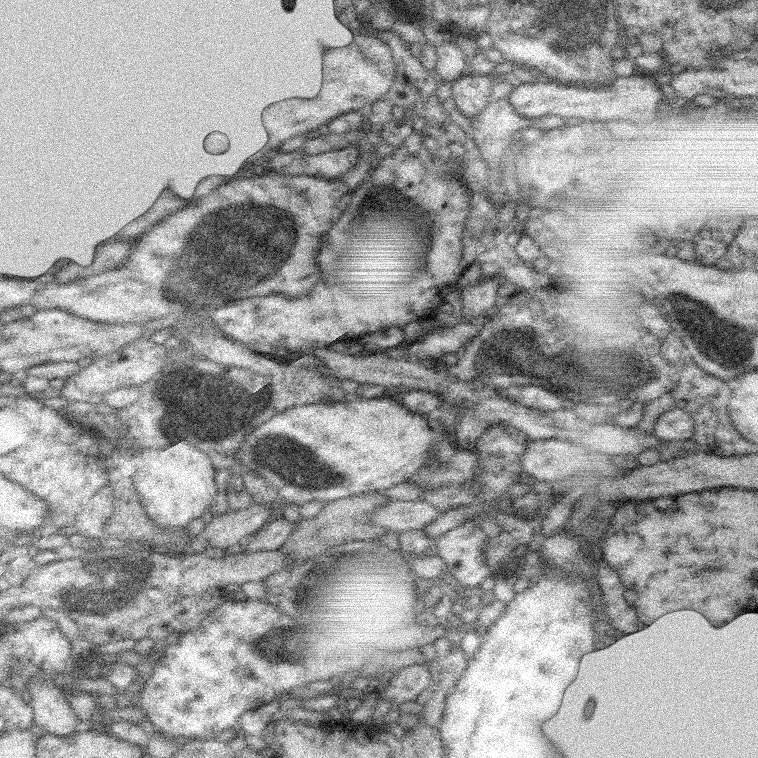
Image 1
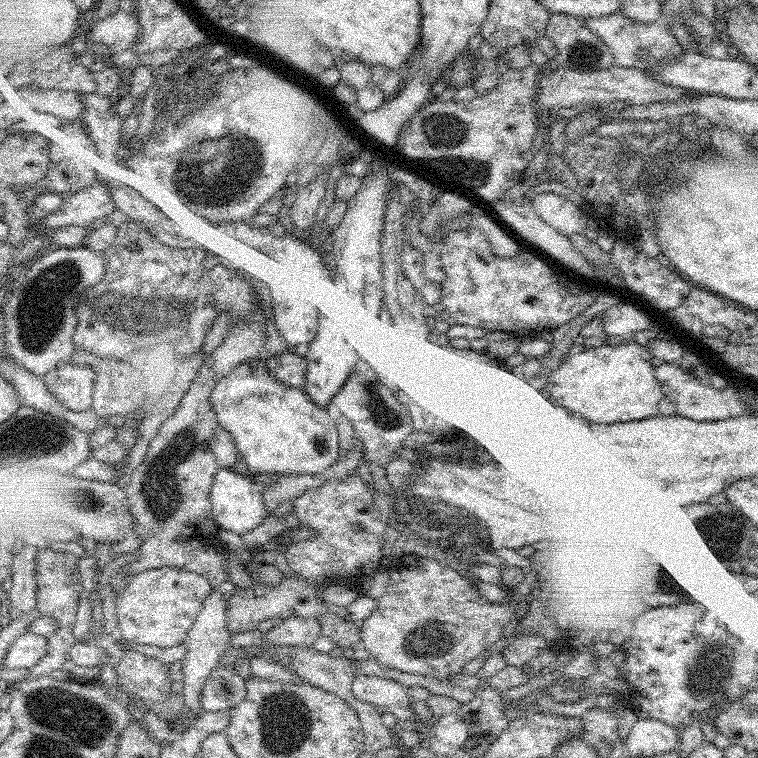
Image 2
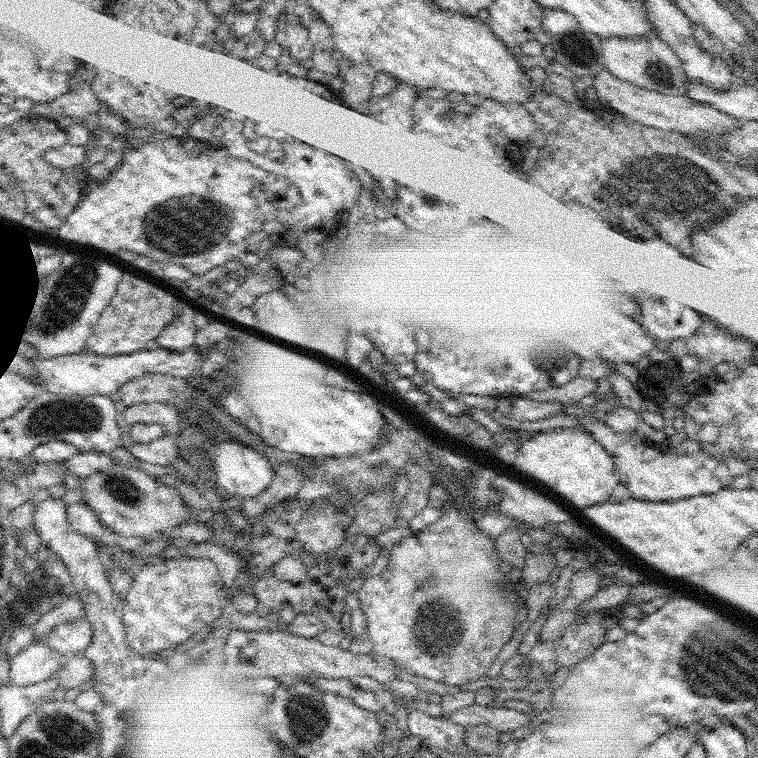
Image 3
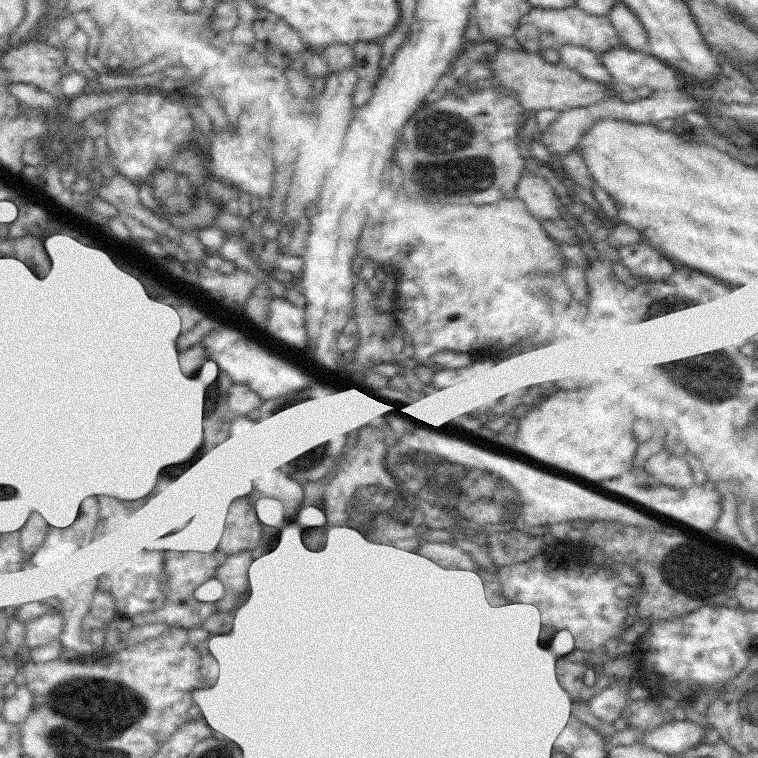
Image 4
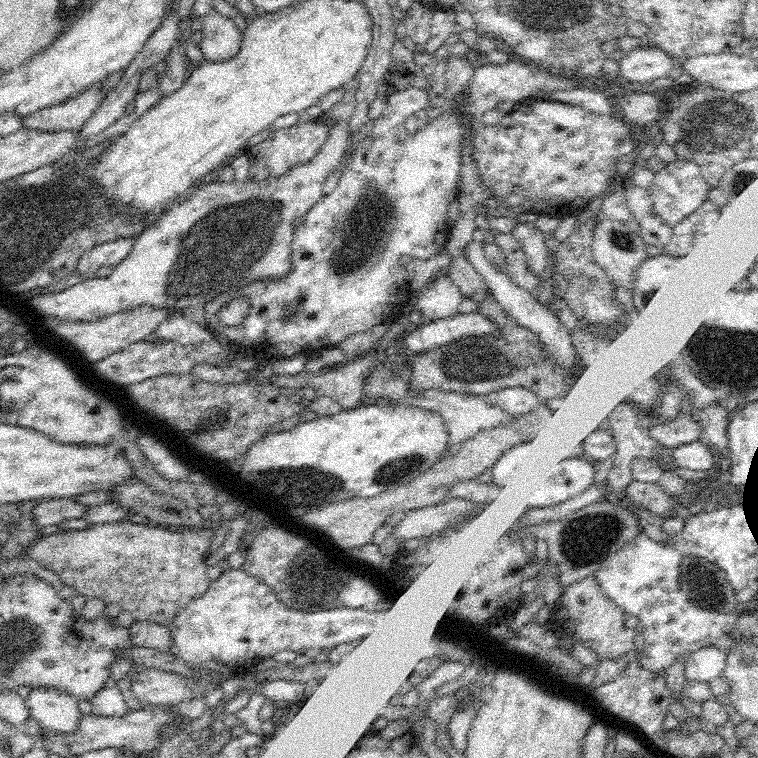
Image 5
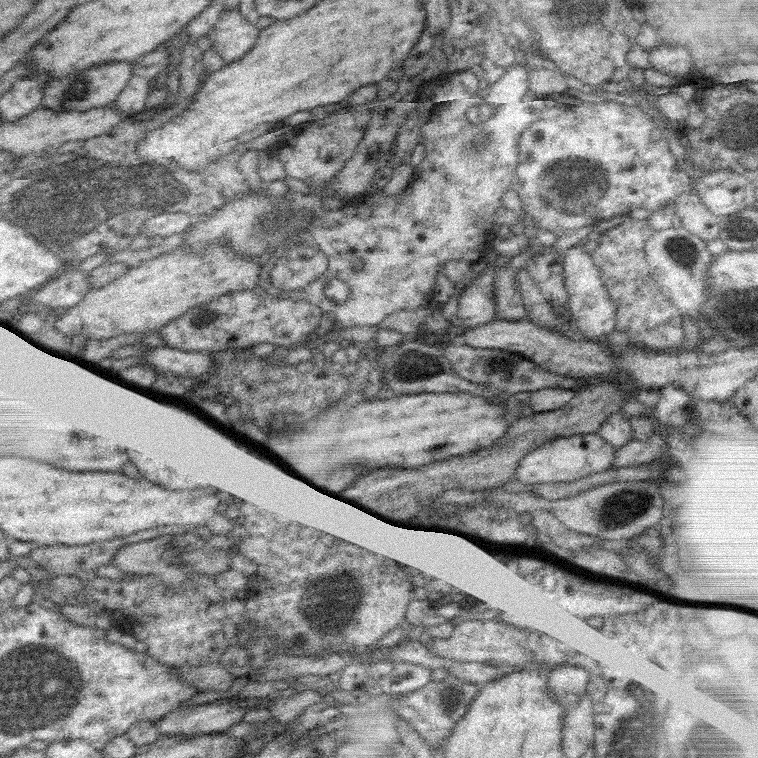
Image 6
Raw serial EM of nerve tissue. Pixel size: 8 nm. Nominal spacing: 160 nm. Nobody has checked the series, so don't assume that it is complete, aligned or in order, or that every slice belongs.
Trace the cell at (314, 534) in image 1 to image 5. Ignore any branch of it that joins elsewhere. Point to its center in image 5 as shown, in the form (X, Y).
(343, 523)

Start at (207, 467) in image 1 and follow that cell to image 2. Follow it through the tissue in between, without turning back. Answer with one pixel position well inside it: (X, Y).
(612, 383)

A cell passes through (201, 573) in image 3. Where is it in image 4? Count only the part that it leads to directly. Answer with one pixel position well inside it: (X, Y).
(191, 565)

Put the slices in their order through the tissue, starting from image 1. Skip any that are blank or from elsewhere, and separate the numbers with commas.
1, 5, 6, 3, 2, 4

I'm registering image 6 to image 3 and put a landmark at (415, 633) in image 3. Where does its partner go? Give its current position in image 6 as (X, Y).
(352, 615)

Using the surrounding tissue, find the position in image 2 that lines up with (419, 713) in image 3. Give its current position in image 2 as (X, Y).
(414, 712)

